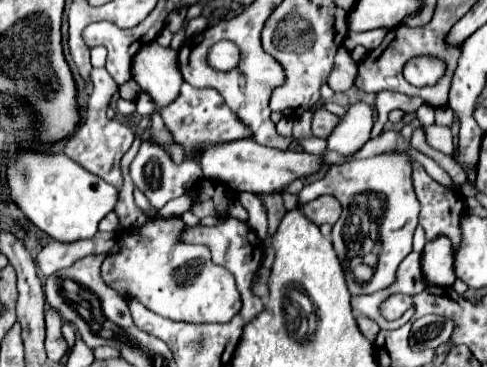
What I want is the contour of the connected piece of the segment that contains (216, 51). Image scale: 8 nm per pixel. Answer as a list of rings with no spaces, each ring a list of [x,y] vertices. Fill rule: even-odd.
[[[218,41],[214,43],[208,52],[208,63],[211,67],[219,71],[228,71],[234,69],[240,61],[240,49],[236,47],[234,41]]]

